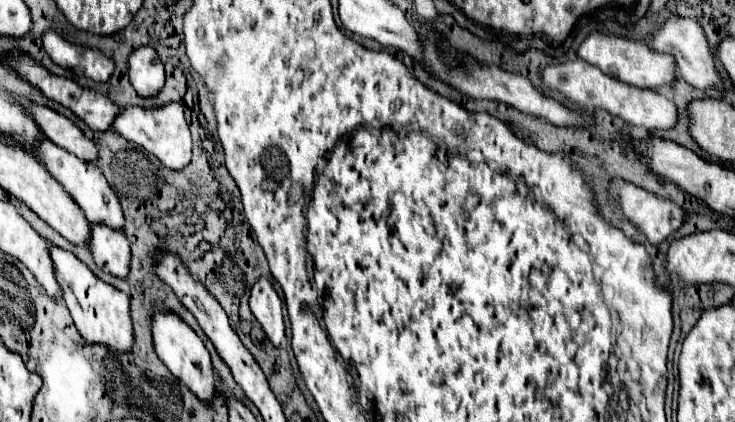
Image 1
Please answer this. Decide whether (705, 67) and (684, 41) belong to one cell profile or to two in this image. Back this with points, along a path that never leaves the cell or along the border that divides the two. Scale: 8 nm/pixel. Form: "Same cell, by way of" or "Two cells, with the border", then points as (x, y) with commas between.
Same cell, by way of (692, 56)

